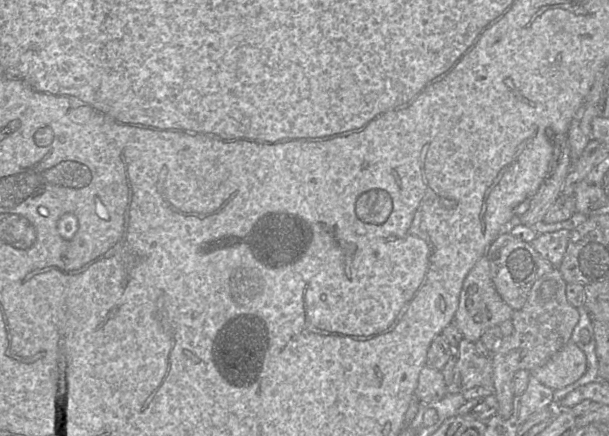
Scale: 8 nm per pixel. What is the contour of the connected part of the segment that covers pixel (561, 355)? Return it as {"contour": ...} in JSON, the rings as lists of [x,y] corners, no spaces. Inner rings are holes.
{"contour":[[[569,341],[546,364],[530,371],[540,383],[559,390],[577,381],[587,369],[585,353]]]}

